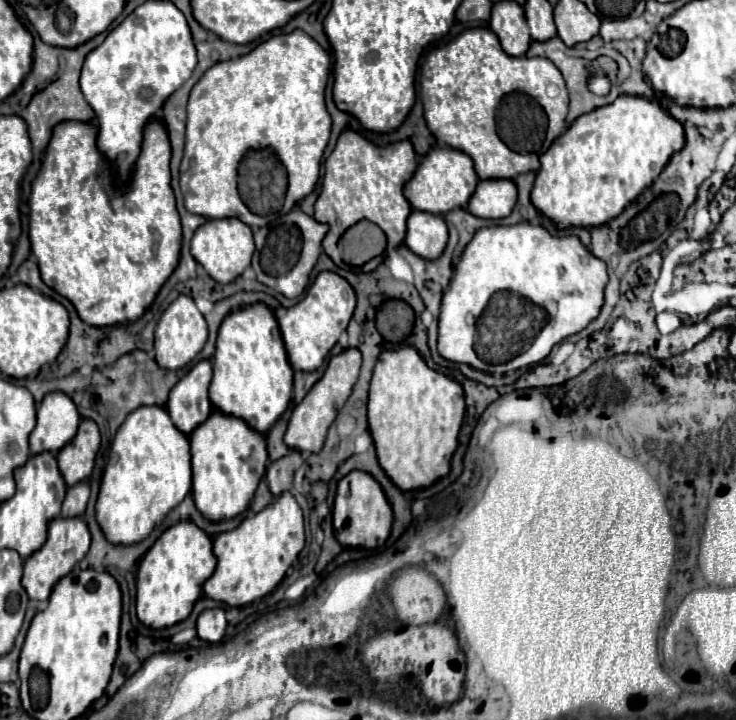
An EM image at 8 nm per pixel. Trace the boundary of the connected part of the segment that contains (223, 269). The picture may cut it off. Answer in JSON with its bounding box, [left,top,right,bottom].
[192,217,254,283]

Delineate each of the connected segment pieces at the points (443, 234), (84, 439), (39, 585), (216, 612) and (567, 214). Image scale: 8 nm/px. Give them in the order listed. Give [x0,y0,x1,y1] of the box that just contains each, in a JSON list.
[[406,211,448,257],[56,419,100,485],[22,517,90,601],[196,609,226,643],[532,95,686,227]]

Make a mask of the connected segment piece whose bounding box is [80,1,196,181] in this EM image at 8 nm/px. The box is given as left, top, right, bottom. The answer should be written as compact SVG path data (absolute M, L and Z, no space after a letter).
M172 1L142 3L108 33L102 45L88 53L80 87L96 113L98 149L110 159L122 181L128 181L130 169L138 159L144 125L162 109L166 97L192 75L194 67L196 49L192 35L182 11Z

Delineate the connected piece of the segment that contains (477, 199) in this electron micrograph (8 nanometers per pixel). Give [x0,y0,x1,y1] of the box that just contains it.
[468,179,518,219]

